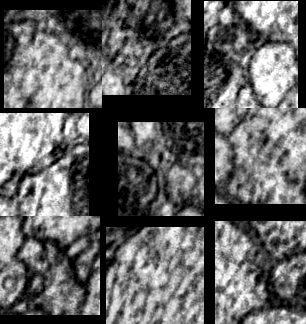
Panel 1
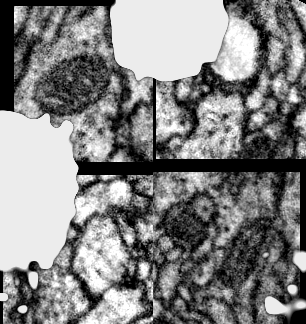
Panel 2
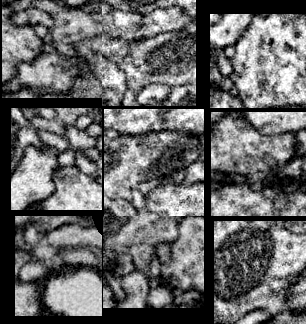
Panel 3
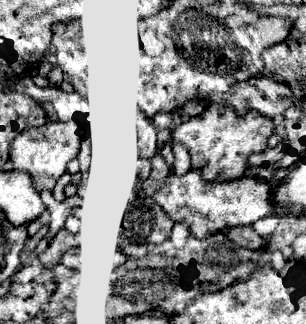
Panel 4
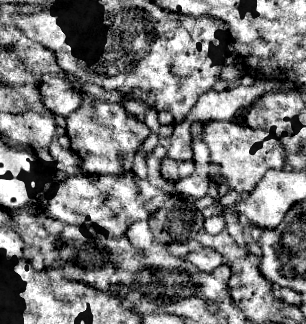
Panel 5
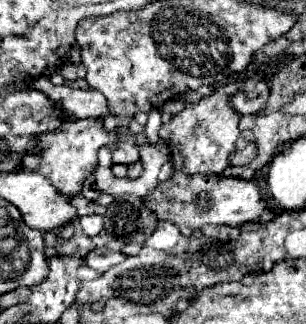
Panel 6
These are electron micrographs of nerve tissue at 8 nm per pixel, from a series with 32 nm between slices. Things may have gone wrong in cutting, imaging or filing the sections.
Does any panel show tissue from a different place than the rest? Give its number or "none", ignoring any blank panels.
1

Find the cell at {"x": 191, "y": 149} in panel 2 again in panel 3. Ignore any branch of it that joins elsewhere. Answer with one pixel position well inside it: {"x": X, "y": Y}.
{"x": 171, "y": 211}

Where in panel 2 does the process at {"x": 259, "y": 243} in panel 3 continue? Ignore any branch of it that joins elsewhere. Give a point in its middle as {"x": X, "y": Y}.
{"x": 66, "y": 103}

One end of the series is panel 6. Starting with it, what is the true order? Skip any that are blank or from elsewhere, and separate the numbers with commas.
6, 5, 4, 3, 2

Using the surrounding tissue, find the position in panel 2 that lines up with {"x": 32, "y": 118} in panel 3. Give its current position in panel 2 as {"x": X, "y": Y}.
{"x": 174, "y": 305}

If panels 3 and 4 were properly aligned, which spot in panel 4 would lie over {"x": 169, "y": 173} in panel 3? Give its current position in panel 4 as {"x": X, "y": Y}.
{"x": 216, "y": 245}

